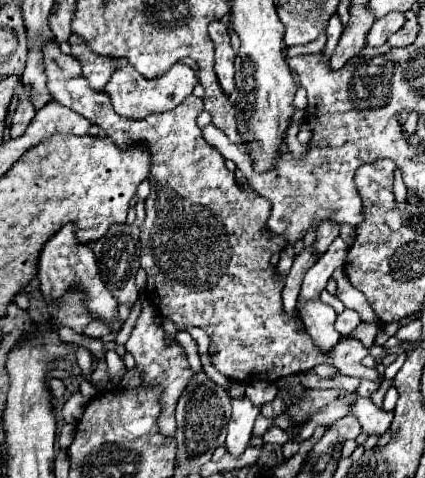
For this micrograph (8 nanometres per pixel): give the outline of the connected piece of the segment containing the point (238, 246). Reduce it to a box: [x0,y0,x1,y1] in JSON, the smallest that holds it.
[45,40,379,382]

